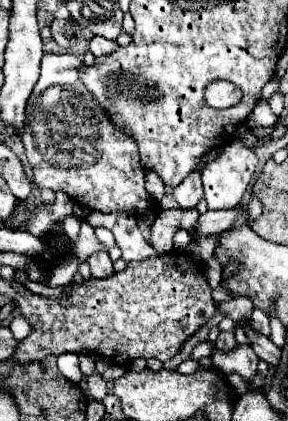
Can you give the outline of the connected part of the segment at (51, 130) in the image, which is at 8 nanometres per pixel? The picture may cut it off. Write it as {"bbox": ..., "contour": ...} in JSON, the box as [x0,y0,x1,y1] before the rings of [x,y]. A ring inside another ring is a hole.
{"bbox":[22,55,158,215],"contour":[[[44,55],[42,57],[42,71],[40,79],[28,99],[26,105],[26,127],[22,129],[22,143],[26,149],[26,157],[32,165],[34,173],[34,185],[38,189],[52,189],[62,191],[68,197],[72,197],[78,205],[108,213],[108,211],[120,211],[126,215],[154,215],[158,213],[158,205],[144,189],[144,169],[140,167],[140,155],[134,139],[120,133],[112,127],[112,123],[106,119],[102,107],[90,99],[90,91],[86,91],[84,83],[78,79],[78,67],[80,57],[74,55]],[[58,165],[88,165],[88,167],[58,167]]]}

